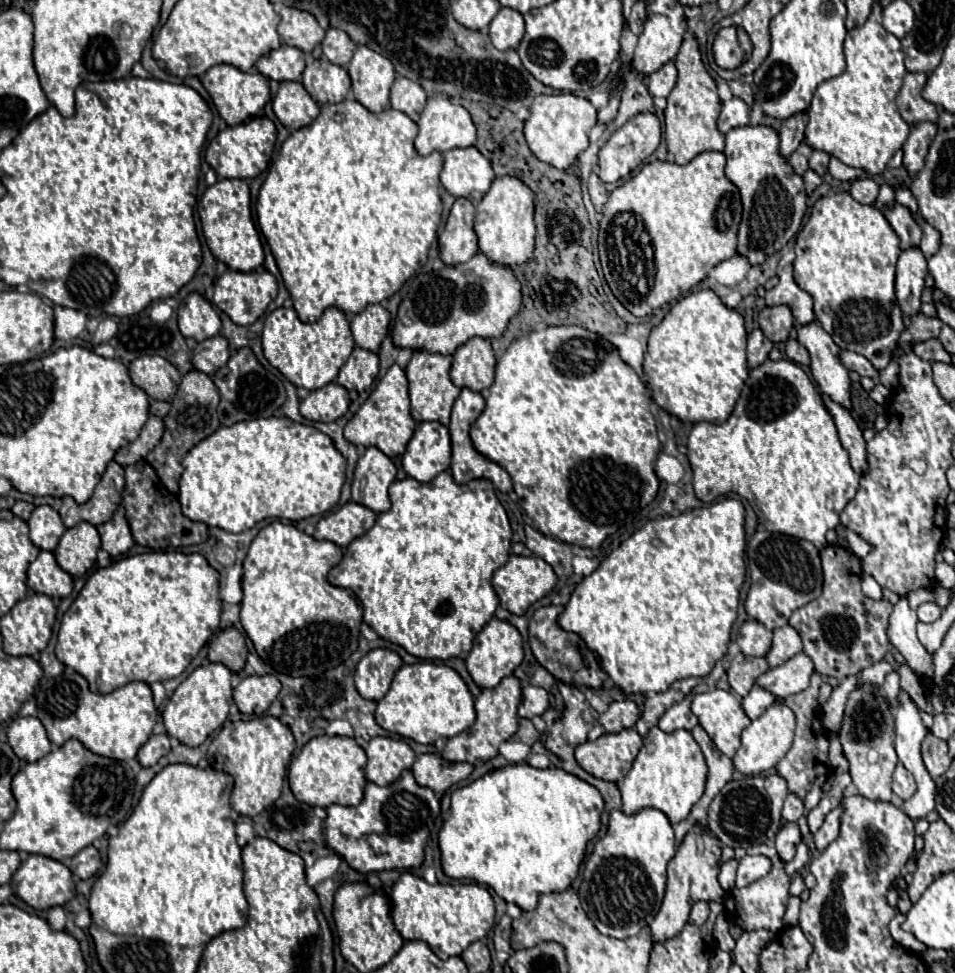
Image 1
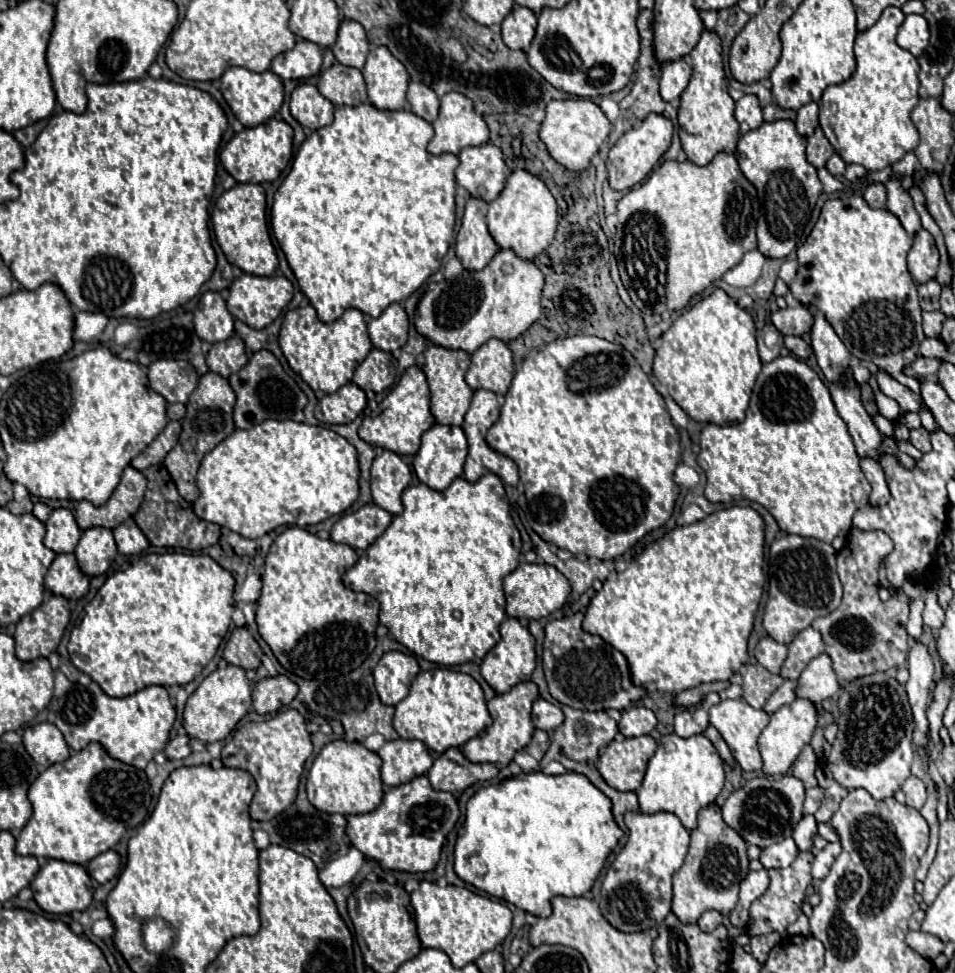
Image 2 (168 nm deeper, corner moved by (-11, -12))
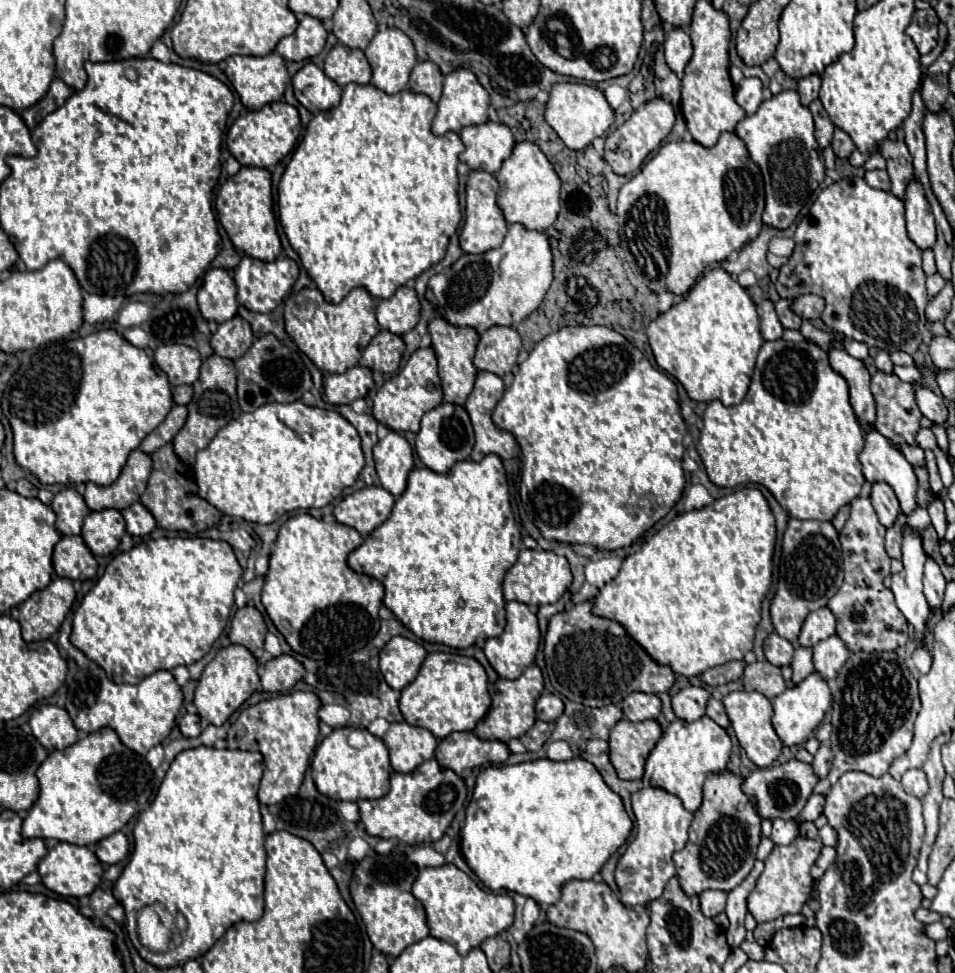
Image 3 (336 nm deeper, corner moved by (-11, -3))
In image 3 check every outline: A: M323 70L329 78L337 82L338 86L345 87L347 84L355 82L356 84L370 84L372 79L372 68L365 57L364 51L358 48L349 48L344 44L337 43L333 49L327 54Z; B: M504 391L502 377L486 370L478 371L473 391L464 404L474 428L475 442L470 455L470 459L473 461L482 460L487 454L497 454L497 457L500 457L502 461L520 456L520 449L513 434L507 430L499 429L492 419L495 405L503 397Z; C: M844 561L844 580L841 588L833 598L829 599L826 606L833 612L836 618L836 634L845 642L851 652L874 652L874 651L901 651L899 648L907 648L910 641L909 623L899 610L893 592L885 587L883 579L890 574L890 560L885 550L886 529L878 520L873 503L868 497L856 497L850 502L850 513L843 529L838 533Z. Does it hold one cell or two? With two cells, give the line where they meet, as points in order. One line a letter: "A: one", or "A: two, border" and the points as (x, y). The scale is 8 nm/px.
A: one
B: one
C: one

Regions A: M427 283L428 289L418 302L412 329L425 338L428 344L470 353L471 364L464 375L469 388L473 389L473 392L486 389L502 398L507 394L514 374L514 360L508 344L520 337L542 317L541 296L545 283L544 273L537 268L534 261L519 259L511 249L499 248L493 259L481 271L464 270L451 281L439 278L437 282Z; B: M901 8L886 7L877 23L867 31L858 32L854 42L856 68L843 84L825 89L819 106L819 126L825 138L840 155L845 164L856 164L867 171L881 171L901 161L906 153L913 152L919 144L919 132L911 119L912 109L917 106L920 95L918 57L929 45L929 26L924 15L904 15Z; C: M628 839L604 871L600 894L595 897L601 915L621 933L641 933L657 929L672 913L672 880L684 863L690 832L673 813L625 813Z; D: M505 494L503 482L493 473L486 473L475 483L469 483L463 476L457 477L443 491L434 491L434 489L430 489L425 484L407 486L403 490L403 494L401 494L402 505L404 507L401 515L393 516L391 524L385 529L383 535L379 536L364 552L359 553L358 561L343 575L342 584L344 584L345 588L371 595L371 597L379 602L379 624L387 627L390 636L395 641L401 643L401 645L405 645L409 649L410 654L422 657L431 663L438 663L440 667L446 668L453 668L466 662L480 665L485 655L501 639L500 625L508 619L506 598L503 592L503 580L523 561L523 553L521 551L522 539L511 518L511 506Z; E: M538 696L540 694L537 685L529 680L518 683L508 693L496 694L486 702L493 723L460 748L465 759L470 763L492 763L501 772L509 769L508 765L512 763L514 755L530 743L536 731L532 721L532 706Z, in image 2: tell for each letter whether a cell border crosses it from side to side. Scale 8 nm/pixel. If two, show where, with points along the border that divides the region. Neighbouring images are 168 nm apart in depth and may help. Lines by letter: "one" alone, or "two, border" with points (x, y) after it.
A: two, border (507, 344), (498, 338), (489, 338), (470, 354)
B: two, border (905, 16), (897, 29), (895, 41), (917, 58)
C: one
D: one
E: one

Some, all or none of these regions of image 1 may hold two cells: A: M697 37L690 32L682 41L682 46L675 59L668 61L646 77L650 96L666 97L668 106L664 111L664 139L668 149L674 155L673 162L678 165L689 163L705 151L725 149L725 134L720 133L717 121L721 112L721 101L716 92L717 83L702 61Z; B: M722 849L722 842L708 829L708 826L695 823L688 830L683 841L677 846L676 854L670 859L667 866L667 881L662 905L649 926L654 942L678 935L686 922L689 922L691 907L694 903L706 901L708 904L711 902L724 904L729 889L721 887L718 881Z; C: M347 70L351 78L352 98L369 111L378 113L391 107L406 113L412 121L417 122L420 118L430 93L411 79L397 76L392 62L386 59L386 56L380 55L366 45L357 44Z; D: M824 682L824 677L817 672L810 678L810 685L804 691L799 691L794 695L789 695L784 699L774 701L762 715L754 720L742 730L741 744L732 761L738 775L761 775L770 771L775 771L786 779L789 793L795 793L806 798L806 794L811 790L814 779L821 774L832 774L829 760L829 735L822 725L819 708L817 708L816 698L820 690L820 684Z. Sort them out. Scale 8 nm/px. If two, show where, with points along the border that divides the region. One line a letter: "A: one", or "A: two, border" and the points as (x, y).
A: two, border (673, 59), (676, 80), (667, 98)
B: one
C: two, border (397, 76), (390, 88), (390, 106)
D: two, border (781, 699), (793, 712), (795, 726), (792, 742), (774, 765), (774, 770)

